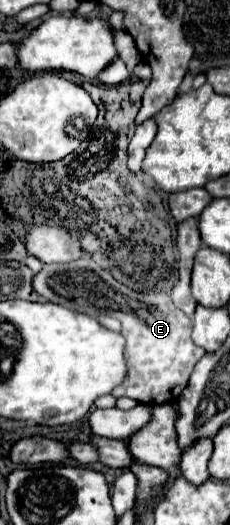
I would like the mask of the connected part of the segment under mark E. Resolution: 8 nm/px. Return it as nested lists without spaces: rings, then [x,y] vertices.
[[[81,257],[73,263],[53,263],[43,265],[43,269],[33,277],[33,289],[43,301],[57,303],[91,317],[101,313],[121,321],[121,333],[127,341],[127,377],[121,387],[113,391],[115,397],[131,397],[139,403],[159,403],[169,399],[179,399],[185,385],[189,383],[195,363],[205,355],[205,351],[193,345],[191,339],[191,319],[181,313],[165,293],[139,293],[127,285],[115,281],[115,277],[105,269],[95,269],[91,257]]]

